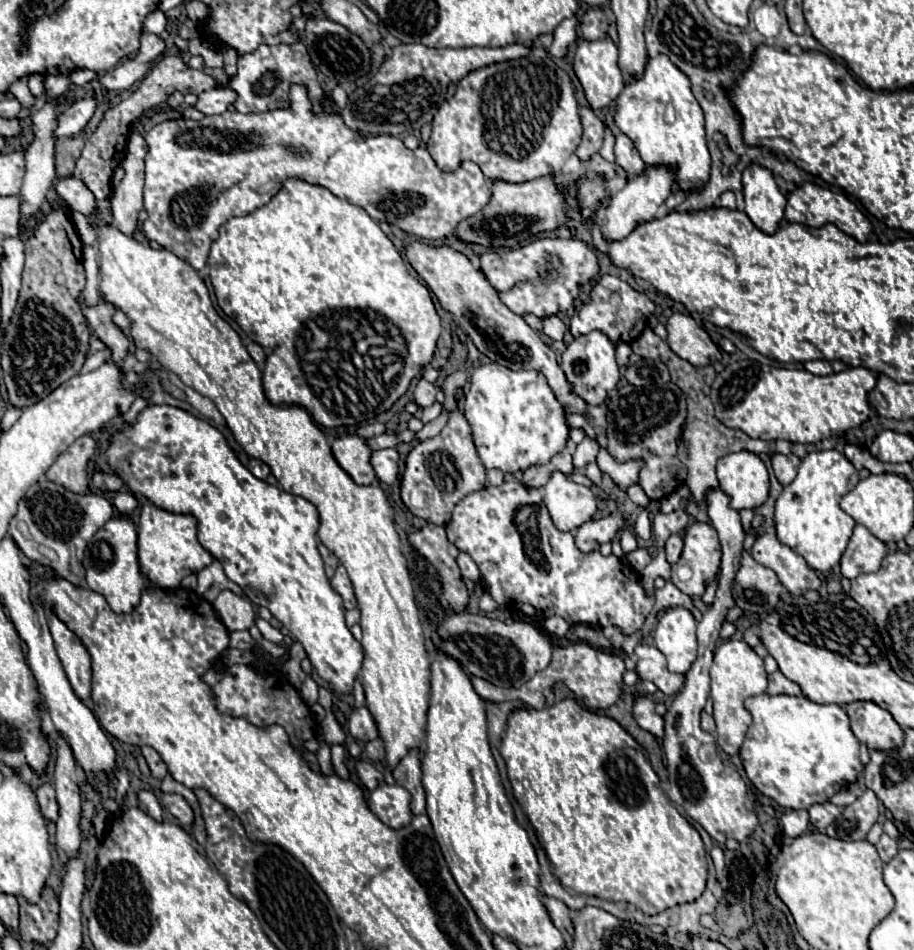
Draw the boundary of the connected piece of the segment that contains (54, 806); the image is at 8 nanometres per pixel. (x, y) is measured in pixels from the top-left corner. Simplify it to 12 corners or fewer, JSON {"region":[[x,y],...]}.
{"region":[[44,782],[38,790],[40,812],[48,820],[58,820],[55,789]]}

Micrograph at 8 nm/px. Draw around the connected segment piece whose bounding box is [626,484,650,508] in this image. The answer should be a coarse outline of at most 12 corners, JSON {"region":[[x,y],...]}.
{"region":[[630,486],[626,494],[642,508],[650,504],[644,490]]}

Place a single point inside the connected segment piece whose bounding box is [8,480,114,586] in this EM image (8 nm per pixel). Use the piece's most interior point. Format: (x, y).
(52, 527)

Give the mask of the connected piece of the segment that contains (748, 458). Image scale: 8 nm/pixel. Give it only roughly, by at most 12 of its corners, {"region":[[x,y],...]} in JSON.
{"region":[[752,452],[720,458],[720,490],[734,510],[760,508],[770,494]]}

